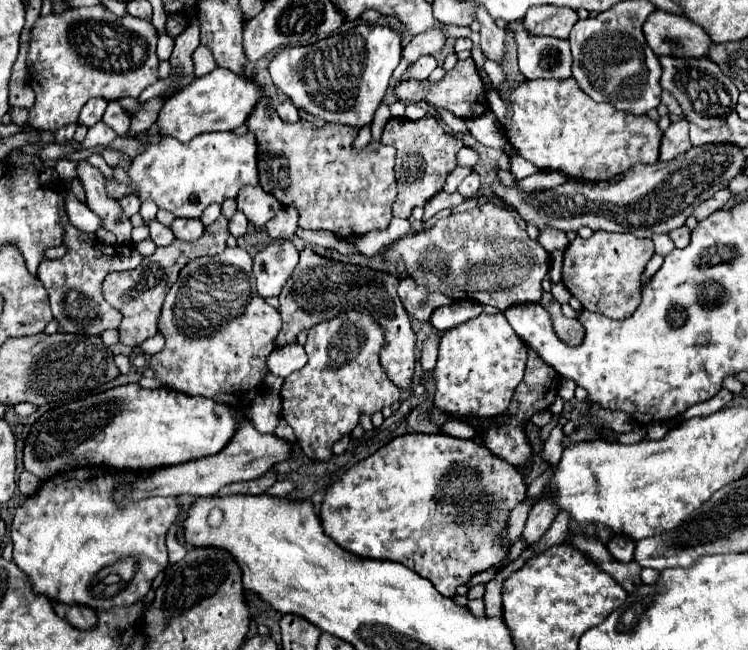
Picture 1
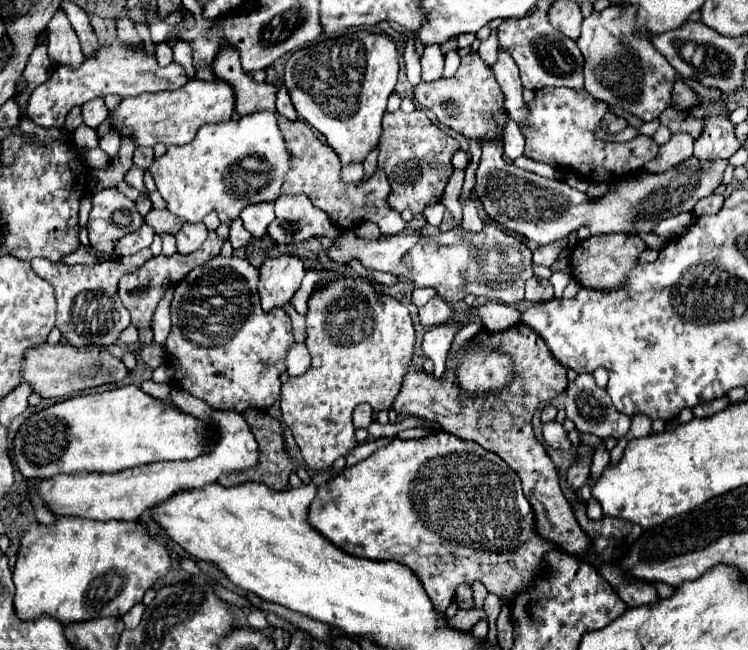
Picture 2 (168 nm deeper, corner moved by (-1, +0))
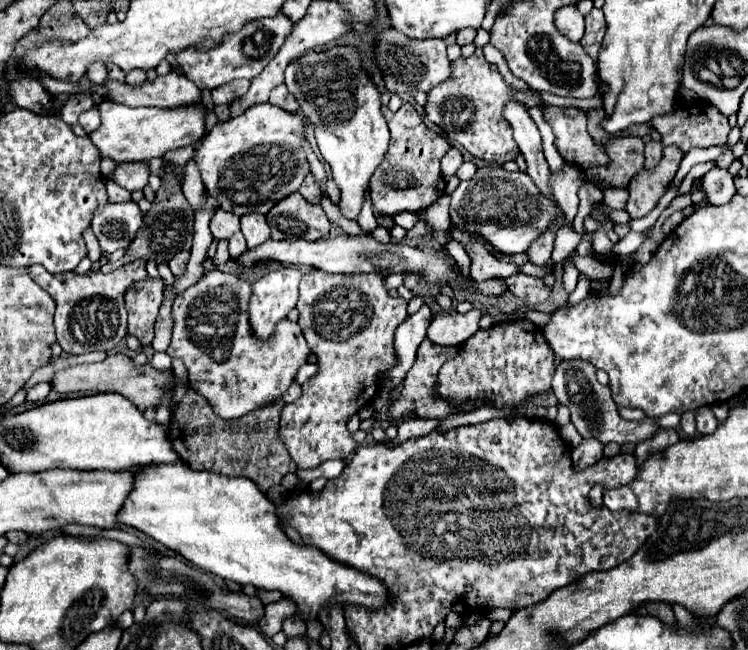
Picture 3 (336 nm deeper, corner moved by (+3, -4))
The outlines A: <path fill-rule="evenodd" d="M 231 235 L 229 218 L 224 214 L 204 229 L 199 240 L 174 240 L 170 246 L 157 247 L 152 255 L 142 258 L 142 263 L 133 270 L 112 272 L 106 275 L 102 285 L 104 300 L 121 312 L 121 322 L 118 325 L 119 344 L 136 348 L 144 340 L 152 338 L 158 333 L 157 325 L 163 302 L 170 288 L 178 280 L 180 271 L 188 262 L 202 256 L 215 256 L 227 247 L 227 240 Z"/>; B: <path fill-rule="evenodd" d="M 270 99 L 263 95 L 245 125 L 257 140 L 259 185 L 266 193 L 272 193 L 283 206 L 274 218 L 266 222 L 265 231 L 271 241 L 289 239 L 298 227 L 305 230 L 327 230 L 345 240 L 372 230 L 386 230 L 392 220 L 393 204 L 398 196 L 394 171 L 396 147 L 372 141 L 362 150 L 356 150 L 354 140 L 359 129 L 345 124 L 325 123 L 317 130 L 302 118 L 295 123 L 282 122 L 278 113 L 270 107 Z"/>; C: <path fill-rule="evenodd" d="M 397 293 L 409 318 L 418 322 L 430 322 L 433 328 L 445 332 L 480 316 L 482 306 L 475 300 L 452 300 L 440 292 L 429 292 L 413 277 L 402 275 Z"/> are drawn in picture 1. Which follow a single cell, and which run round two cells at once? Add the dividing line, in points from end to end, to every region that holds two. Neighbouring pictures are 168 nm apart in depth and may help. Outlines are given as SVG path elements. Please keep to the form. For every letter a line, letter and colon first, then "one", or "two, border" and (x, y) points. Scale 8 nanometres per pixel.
A: one
B: two, border (283, 207), (292, 206), (296, 210), (298, 226)
C: two, border (455, 301), (438, 307), (431, 314), (429, 321)

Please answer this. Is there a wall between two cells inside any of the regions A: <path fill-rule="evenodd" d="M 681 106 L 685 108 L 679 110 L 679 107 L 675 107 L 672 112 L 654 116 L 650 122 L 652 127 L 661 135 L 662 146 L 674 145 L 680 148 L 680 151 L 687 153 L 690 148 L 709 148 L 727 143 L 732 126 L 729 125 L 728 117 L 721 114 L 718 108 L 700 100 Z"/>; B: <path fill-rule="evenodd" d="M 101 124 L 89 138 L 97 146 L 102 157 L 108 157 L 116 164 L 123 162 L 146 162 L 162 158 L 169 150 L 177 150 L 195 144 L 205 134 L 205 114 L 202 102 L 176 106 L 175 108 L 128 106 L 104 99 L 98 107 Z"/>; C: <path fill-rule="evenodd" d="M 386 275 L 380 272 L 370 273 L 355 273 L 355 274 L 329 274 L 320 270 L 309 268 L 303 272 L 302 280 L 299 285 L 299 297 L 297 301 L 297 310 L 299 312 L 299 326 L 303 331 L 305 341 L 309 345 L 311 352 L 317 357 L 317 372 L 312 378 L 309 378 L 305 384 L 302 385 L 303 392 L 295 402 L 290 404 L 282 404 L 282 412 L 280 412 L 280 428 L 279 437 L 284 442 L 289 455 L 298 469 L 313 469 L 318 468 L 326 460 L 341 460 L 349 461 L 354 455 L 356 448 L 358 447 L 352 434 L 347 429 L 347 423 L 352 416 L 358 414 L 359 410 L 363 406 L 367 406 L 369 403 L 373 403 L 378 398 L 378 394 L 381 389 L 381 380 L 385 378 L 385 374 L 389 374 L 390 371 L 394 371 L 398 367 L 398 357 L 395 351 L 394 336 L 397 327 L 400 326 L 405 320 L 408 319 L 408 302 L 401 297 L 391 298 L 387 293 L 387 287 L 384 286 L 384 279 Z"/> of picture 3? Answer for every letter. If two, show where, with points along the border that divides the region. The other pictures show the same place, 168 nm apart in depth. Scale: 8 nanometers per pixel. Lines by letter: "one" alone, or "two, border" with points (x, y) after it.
A: one
B: one
C: one

